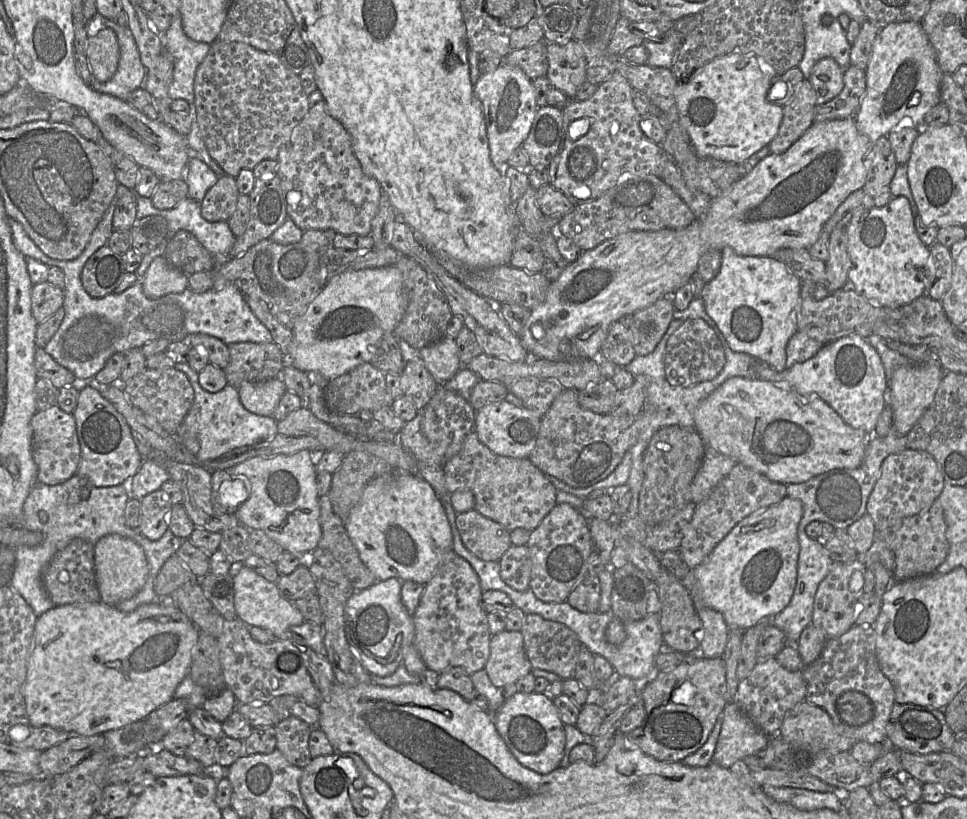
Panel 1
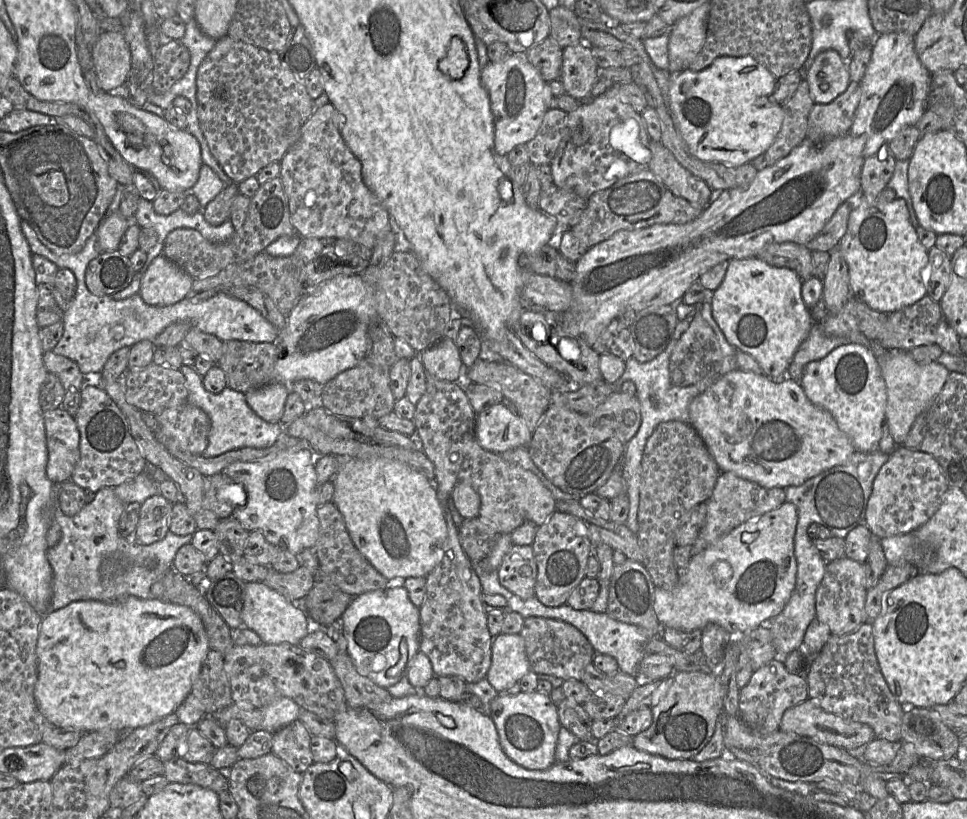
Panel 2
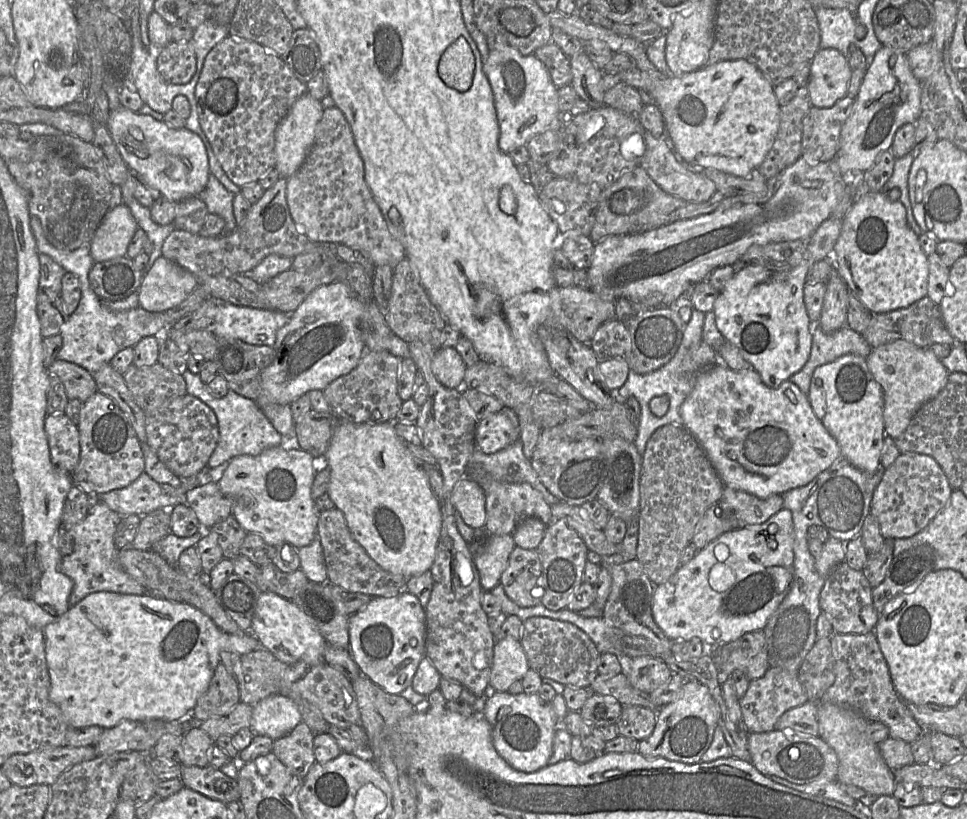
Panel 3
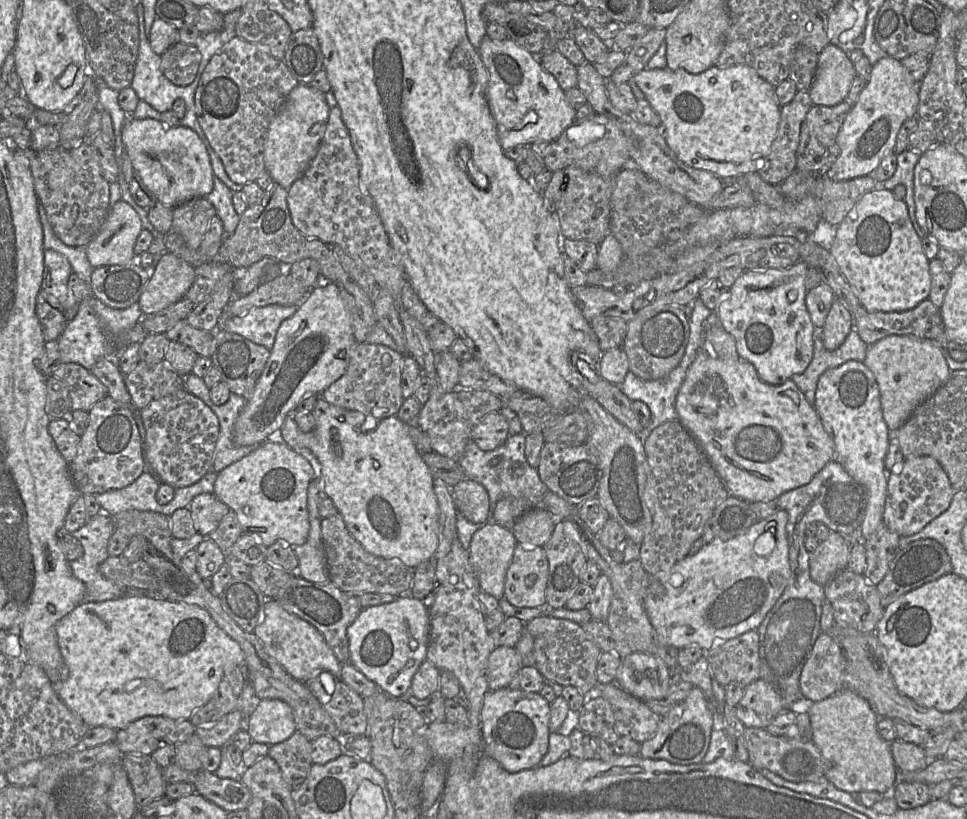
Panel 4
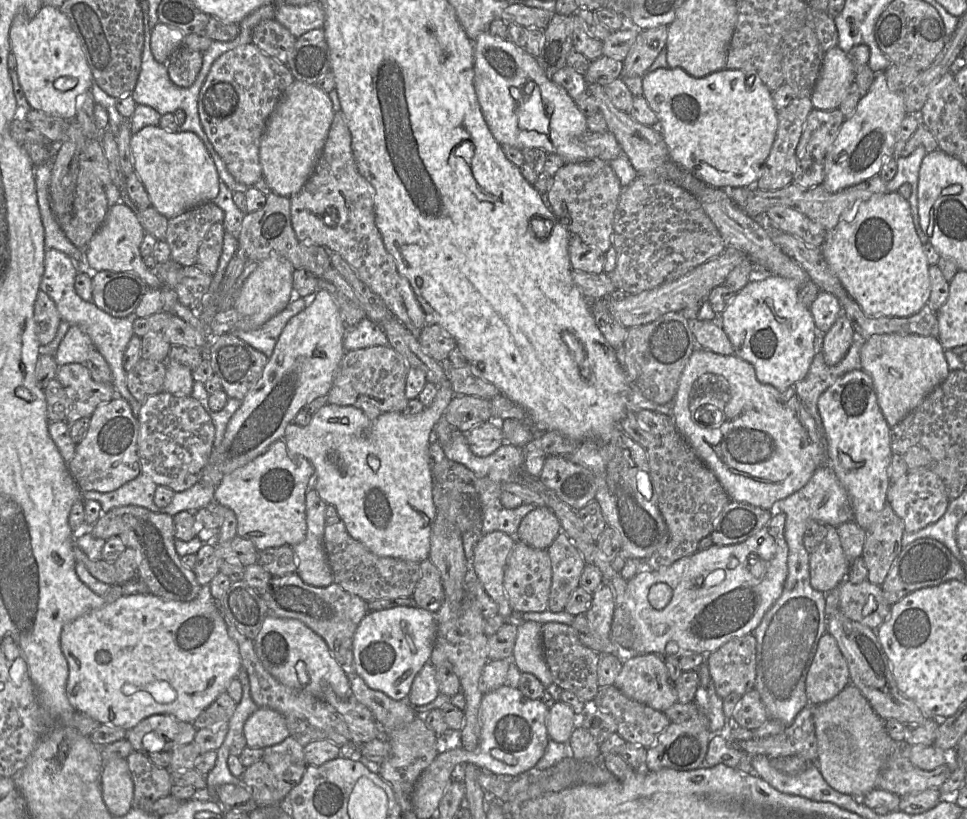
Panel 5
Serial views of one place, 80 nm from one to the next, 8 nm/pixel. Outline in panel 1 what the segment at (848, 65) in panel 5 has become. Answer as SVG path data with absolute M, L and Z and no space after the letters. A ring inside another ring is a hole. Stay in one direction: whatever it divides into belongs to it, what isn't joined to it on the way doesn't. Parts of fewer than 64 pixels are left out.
M831 57L815 63L809 79L816 93L817 105L832 100L842 91L844 70Z

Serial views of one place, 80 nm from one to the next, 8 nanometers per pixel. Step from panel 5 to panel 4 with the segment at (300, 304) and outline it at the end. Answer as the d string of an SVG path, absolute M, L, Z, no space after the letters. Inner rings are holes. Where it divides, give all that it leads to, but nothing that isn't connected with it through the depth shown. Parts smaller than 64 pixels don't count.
M269 305L258 308L251 308L245 315L223 318L221 315L220 328L227 332L238 334L255 344L262 345L272 350L277 331L283 321L290 318L297 311L298 306Z

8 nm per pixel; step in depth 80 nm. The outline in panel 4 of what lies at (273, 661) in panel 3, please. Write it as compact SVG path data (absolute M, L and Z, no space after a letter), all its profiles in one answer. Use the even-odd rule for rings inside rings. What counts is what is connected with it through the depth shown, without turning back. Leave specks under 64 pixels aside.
M323 671L304 684L321 703L341 733L345 736L366 736L367 717L363 697L341 678Z

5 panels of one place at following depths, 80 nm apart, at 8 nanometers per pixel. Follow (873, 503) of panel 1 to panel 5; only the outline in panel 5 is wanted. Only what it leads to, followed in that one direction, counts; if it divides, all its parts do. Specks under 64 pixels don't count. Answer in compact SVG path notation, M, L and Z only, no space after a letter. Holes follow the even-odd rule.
M924 468L908 469L904 476L892 483L887 491L887 501L903 521L904 530L908 533L919 531L938 521L950 503L943 481L935 473Z

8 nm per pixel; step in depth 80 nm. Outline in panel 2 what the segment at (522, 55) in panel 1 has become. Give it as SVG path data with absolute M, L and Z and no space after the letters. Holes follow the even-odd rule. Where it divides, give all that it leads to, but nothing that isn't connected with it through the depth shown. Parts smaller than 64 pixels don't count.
M547 38L528 50L525 56L528 62L539 71L546 83L560 79L563 52L552 38Z

